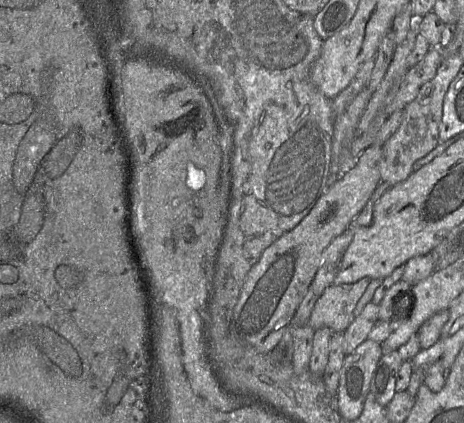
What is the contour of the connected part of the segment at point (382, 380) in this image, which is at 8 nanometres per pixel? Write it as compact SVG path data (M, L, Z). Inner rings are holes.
M394 350L383 353L377 363L369 394L382 406L386 406L396 393L395 376L402 362L397 350Z

